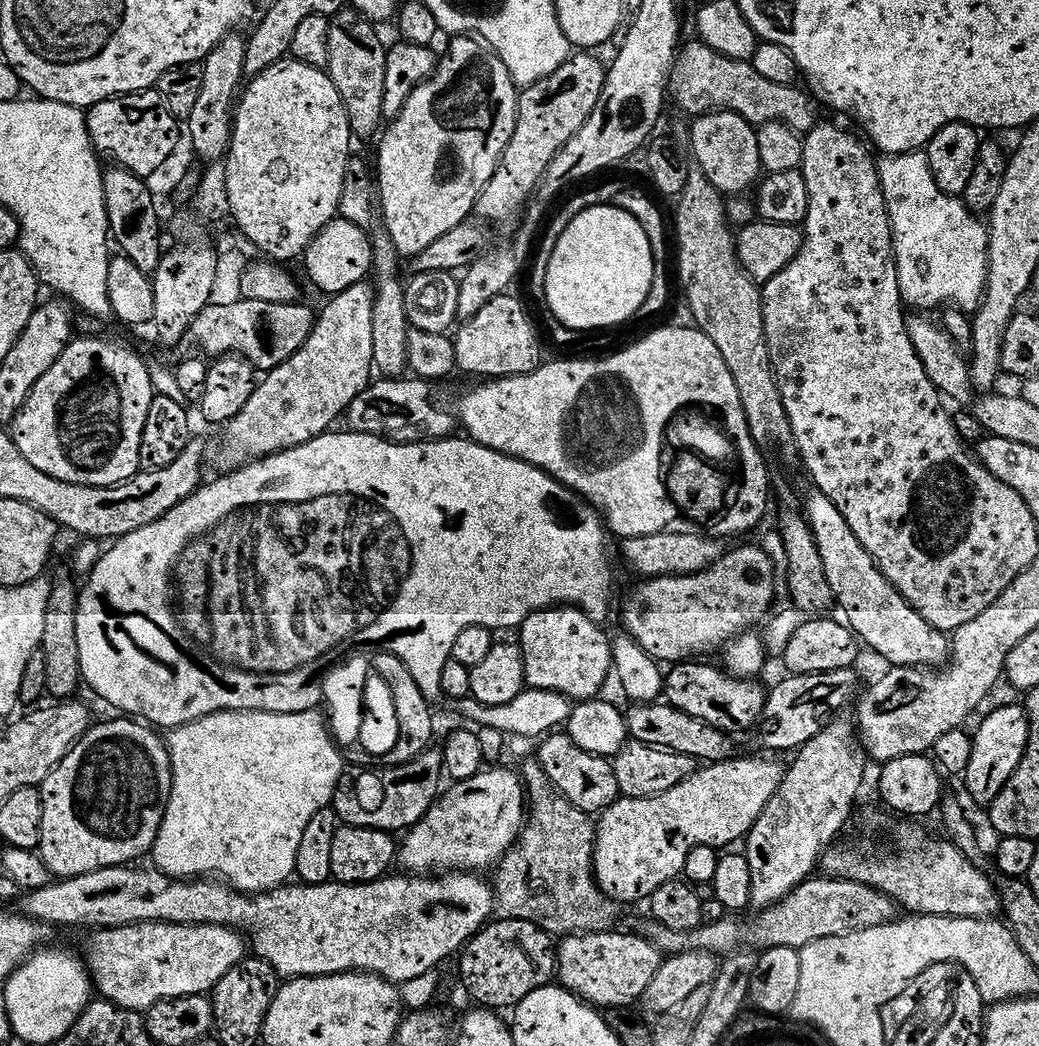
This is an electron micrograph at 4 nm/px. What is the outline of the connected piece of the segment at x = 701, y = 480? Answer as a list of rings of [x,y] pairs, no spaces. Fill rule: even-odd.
[[[694,402],[694,408],[688,406],[688,412],[694,410],[694,420],[700,422],[700,428],[694,428],[690,434],[688,448],[682,450],[663,450],[659,457],[668,462],[665,467],[664,485],[674,505],[685,516],[687,521],[702,526],[713,523],[724,513],[729,505],[729,498],[737,491],[739,479],[739,456],[732,441],[725,433],[705,416],[704,409]]]

